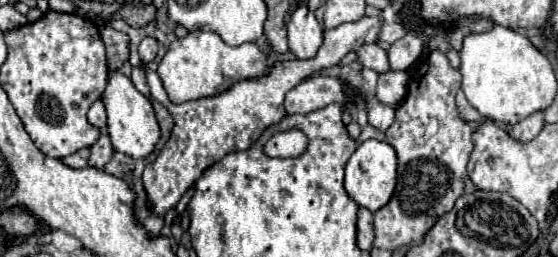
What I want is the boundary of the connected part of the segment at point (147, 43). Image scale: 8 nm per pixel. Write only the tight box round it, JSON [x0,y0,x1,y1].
[138,37,158,63]

